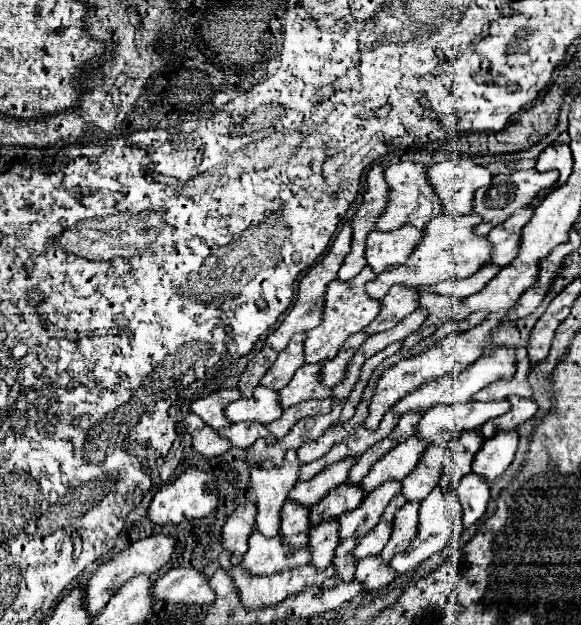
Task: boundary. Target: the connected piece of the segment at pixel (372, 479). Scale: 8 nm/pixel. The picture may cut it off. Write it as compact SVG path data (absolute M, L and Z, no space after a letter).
M414 437L396 445L386 457L382 457L378 463L374 463L374 467L362 479L362 483L360 483L362 491L370 493L390 479L402 481L416 467L424 449L426 449L426 443L418 443L418 439L414 439Z

